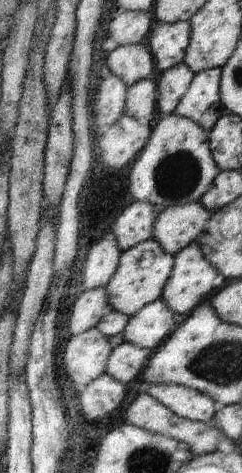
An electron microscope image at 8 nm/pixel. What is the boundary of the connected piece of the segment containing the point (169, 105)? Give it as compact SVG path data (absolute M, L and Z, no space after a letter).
M179 63L163 71L157 80L156 110L161 113L173 113L179 99L187 92L195 73L185 64Z

